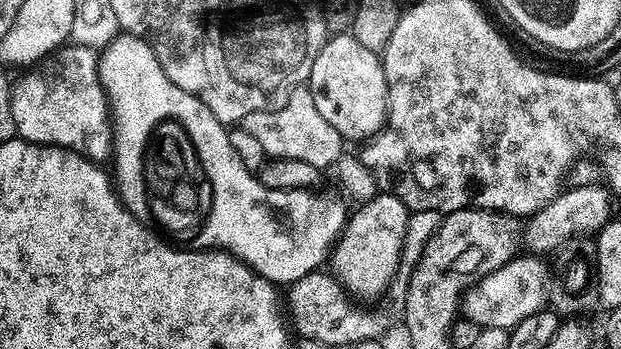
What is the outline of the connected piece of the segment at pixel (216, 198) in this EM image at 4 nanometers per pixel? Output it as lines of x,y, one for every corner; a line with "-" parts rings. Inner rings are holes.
120,32
112,38
107,46
98,54
99,81
103,84
103,94
107,97
109,120
113,126
113,184
119,194
119,200
139,221
147,223
147,201
151,201
151,185
175,185
175,181
167,181
167,173
147,173
143,165
151,161
151,157
143,157
143,145
163,145
163,149
183,149
183,153
155,153
155,165
163,169
163,165
195,165
199,169
199,197
207,197
207,201
199,201
199,205
207,205
207,217
203,217
203,229
199,229
199,237
193,239
195,249
208,251
226,251
239,261
244,261
254,273
259,273
266,281
279,287
290,286
292,281
301,279
307,273
314,273
319,265
328,258
334,241
347,224
349,209
346,209
335,197
322,197
319,191
309,189
286,189
277,191
265,187
256,174
241,163
237,151
233,151
233,143
229,143
229,129
224,122
218,121
189,91
181,91
165,71
161,71
161,63
157,63
157,55
149,47
147,41
134,37
131,33

